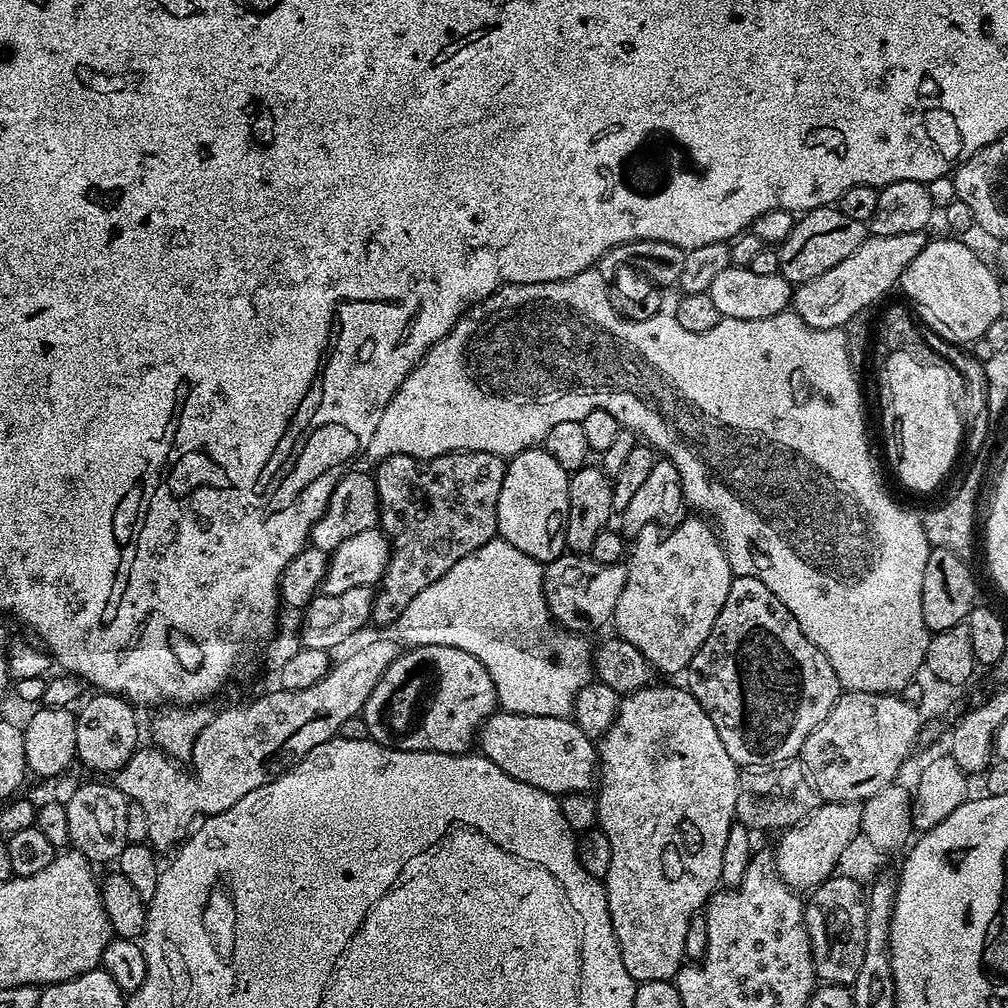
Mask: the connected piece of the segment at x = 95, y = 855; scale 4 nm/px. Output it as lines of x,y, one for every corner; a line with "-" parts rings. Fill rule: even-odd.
115,783
108,784
84,784
81,788
76,788
72,792
72,797
66,800
64,809
66,810
66,823
70,826
69,845
75,851
80,852
93,865
108,864
119,861
122,850
128,845
126,838
126,814
130,807
127,796
123,796
115,786

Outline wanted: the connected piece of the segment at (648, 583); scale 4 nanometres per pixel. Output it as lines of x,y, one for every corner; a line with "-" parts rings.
686,518
675,528
667,530
659,523
642,526
642,530
634,537
633,544
636,545
630,548
628,577
626,586
622,586
622,598
618,598
614,628
620,631
617,632
619,639
630,642
630,646
638,649
657,673
683,673
687,669
702,642
706,642
710,630
714,630
714,622
718,614
722,614
722,605
726,602
726,594
730,594
734,579
717,529
707,519
696,519
700,520

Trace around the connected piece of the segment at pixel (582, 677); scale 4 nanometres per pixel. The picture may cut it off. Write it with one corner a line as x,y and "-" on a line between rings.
494,539
474,554
466,554
462,562
454,562
434,586
426,586
396,620
395,639
404,646
433,644
454,646
474,654
490,674
496,687
499,707
505,712
531,716
567,717
577,703
580,689
588,687
594,676
594,648
583,635
558,627
544,597
544,569
530,554
510,546
510,542

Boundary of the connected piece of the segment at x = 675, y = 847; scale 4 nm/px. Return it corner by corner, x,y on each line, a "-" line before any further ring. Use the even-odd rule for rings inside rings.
649,686
625,695
620,701
620,709
616,711
610,730
598,740
598,788
596,797
596,819
599,831
604,831
608,839
608,873
602,876
606,902
610,910
610,922
614,926
614,934
618,938
620,957
626,966
626,974
637,982
645,980
672,980
685,963
684,947
686,932
693,915
699,913
707,905
710,897
717,891
722,874
722,850
726,847
726,834
730,834
736,820
736,795
738,794
738,778
741,769
726,754
726,746
722,746
722,738
718,738
718,730
714,730
714,722
702,710
700,703
692,697
687,687
656,688

